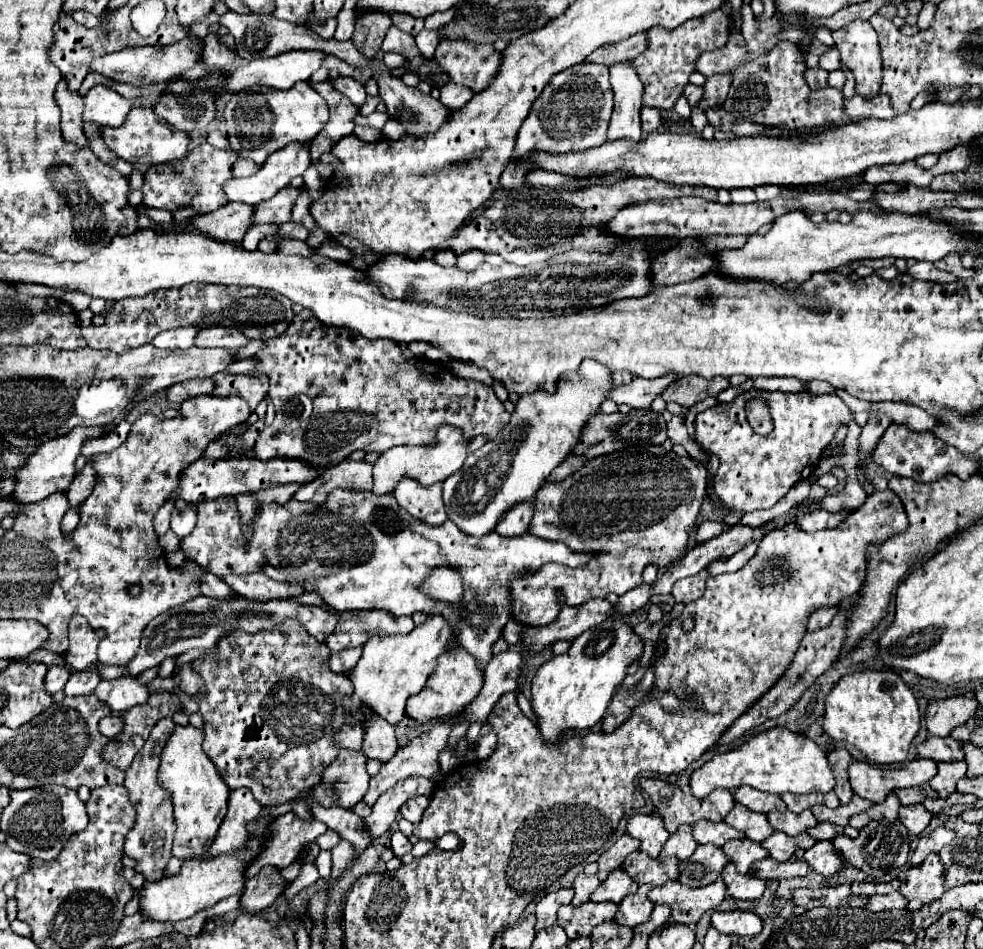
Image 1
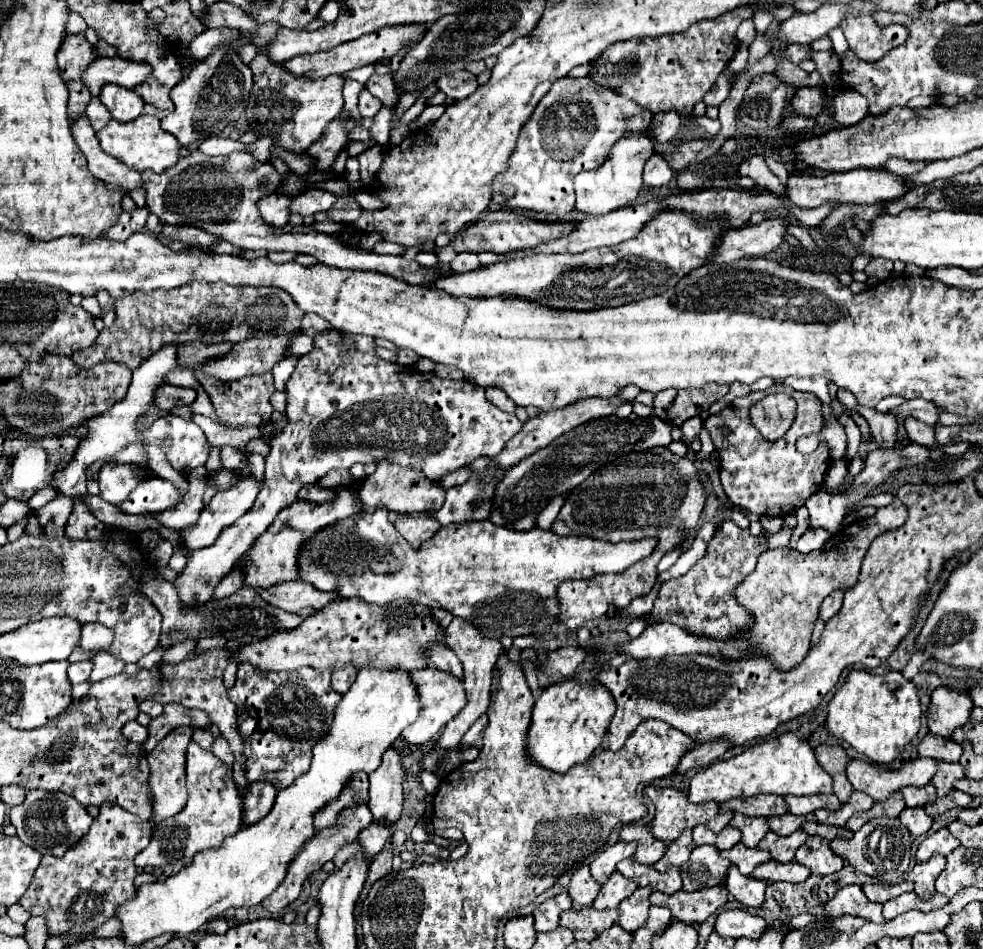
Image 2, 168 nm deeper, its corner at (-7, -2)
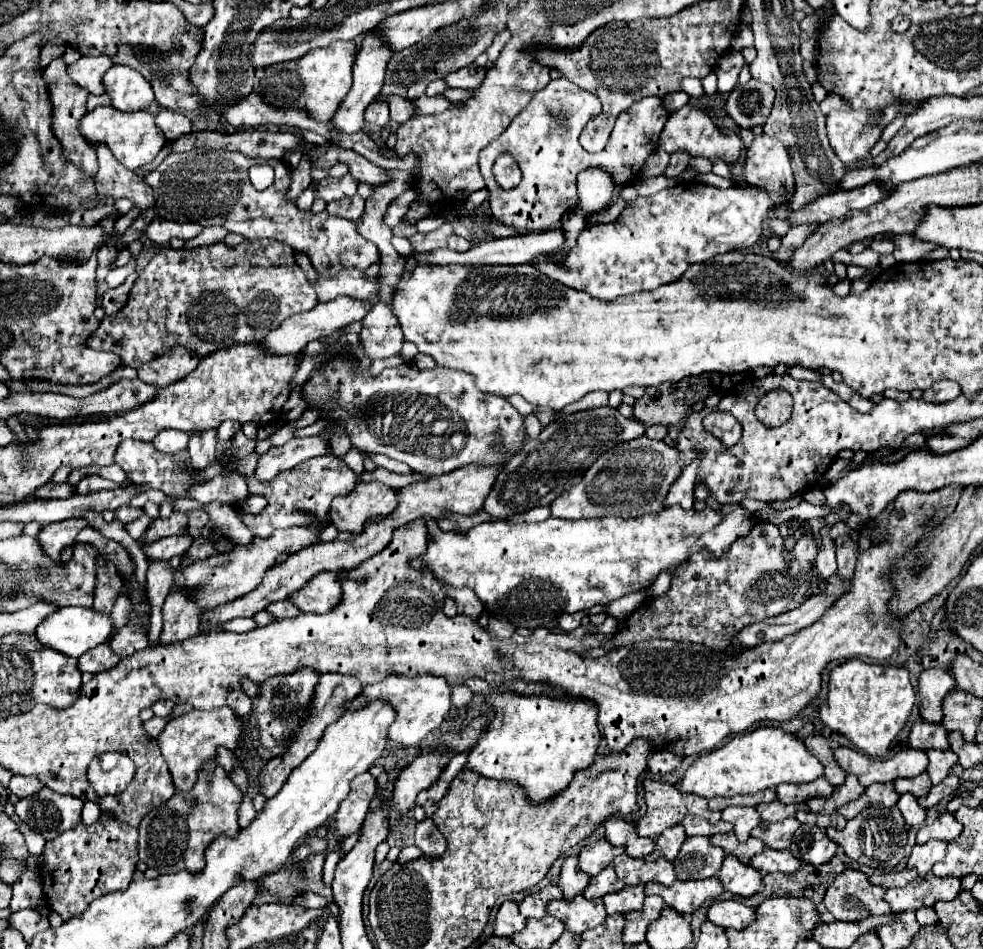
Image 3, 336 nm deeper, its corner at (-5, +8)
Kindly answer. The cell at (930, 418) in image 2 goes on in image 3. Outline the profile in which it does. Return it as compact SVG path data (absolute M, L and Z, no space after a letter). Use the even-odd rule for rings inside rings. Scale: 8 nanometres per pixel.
M938 382L936 390L930 390L930 392L924 392L924 398L932 404L940 404L940 402L948 402L948 400L954 400L958 398L958 386L954 386L954 382Z

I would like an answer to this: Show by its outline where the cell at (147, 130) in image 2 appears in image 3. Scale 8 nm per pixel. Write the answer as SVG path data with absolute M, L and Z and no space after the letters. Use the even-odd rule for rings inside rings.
M98 106L96 110L88 112L82 118L80 132L88 142L106 144L116 156L116 160L122 162L128 170L138 170L140 166L150 164L156 158L156 154L162 150L162 146L166 144L162 130L158 130L158 126L154 124L154 114L148 110L126 114L126 112L114 110L112 106Z

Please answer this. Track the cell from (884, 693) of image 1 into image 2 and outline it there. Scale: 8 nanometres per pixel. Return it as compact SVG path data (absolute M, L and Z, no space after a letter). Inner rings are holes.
M850 670L844 686L834 694L828 704L828 730L846 740L854 750L868 756L876 764L890 764L898 752L920 730L920 700L916 686L900 672L872 676L866 670Z

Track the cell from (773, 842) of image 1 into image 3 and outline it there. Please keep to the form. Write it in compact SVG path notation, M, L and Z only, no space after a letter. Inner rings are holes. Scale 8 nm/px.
M786 818L786 820L778 822L778 824L760 822L752 830L752 836L766 842L766 846L772 848L772 850L786 850L790 846L792 836L794 836L798 826L800 826L800 822L796 818Z

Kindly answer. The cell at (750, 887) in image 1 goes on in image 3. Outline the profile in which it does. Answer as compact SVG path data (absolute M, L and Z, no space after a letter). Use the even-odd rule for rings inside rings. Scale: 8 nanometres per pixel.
M732 854L724 858L718 878L724 890L730 890L742 898L754 896L760 890L760 882L762 882L762 874L756 868L738 862L738 858L734 858Z

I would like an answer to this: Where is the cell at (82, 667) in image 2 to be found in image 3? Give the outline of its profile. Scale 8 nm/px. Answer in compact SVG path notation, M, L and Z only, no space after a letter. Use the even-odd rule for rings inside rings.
M100 644L88 652L84 652L78 658L78 670L80 672L90 672L90 674L98 674L102 670L110 670L114 664L118 664L118 656L110 650L108 644Z

